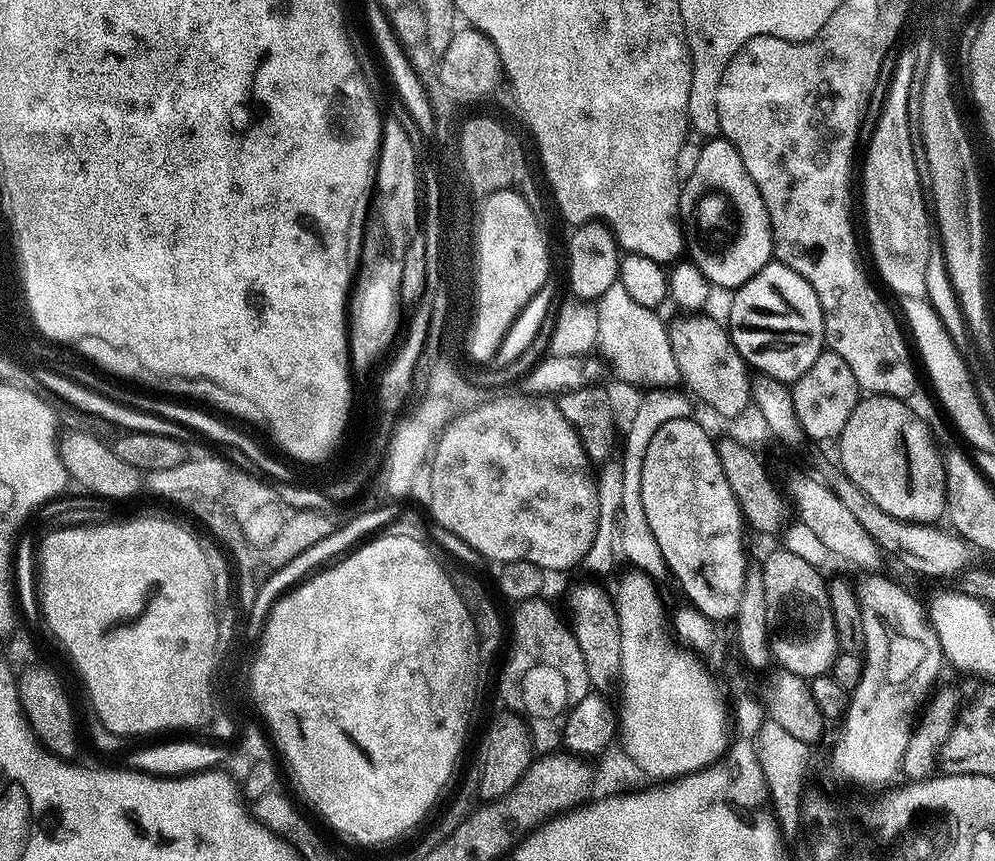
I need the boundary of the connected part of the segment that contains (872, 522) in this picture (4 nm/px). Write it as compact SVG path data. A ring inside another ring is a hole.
M847 481L845 485L846 492L839 493L840 501L845 503L850 514L854 514L858 522L869 531L871 537L878 542L881 551L890 556L892 554L910 571L928 578L950 578L952 576L956 578L971 567L971 545L954 532L946 528L942 530L937 525L914 524L907 520L896 519L893 515L886 514L855 483Z

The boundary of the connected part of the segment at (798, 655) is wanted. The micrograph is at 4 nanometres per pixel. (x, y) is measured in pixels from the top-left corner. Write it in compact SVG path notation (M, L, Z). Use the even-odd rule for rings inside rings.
M776 546L760 570L766 592L766 622L773 659L780 662L785 673L793 676L811 678L831 673L838 649L834 614L830 610L825 577L820 577L821 569L790 554L783 546Z

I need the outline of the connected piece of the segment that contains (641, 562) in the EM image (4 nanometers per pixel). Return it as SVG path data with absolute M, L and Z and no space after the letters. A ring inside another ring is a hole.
M653 387L644 392L644 401L634 418L634 422L629 424L626 434L626 442L622 444L625 448L624 456L620 461L623 470L622 480L622 502L620 503L620 525L618 528L618 546L621 555L626 556L637 571L646 573L657 582L662 582L669 575L668 567L662 556L662 550L658 547L658 542L654 539L654 534L650 531L650 524L646 519L646 510L642 503L642 465L647 446L654 438L655 431L666 422L676 418L690 418L693 415L691 397L679 389L669 387Z

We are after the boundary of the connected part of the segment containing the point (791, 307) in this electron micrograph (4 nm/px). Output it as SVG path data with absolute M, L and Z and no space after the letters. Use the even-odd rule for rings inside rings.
M769 262L754 278L733 291L726 327L732 345L749 369L783 382L802 378L802 374L814 366L814 358L826 348L824 315L814 286L810 286L802 274L779 262Z

